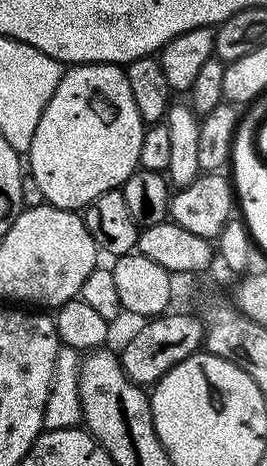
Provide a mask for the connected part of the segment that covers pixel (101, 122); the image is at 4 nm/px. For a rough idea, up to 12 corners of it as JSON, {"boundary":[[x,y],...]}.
{"boundary":[[120,64],[69,65],[26,155],[47,205],[83,211],[139,167]]}

